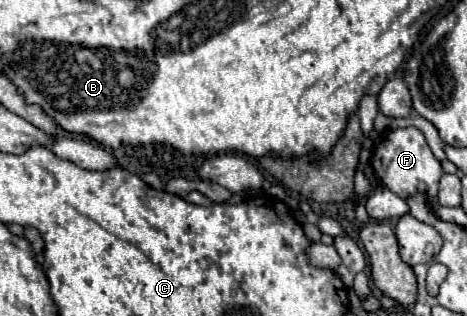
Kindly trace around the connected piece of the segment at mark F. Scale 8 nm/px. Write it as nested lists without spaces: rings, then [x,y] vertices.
[[[406,127],[406,129],[394,129],[394,131],[382,135],[374,147],[370,165],[374,169],[378,183],[388,187],[398,197],[408,199],[412,195],[422,193],[428,205],[438,203],[438,181],[444,175],[444,169],[442,169],[440,161],[432,155],[420,129]]]

